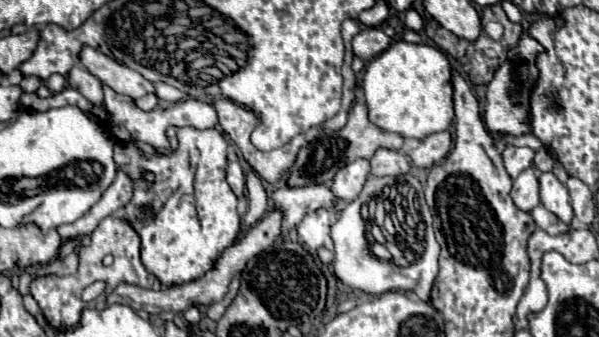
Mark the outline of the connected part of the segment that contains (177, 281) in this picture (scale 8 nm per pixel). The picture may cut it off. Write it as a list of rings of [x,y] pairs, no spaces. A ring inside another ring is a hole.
[[[181,127],[177,133],[179,147],[173,155],[145,155],[133,143],[115,145],[115,163],[131,177],[139,177],[141,171],[151,171],[155,183],[135,183],[133,199],[127,203],[125,219],[141,237],[143,265],[161,281],[161,285],[183,285],[203,277],[215,267],[217,257],[231,247],[241,231],[241,219],[237,211],[225,211],[221,219],[213,219],[209,227],[201,223],[197,215],[197,175],[225,175],[227,169],[227,141],[217,129],[193,129]]]

